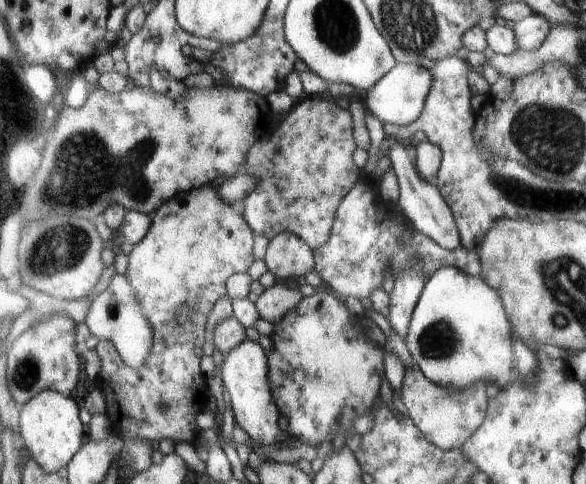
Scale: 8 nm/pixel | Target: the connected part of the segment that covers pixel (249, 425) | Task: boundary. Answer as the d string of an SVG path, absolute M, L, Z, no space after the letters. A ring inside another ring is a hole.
M249 338L234 347L224 358L221 367L223 385L229 391L234 422L249 435L257 447L273 446L283 441L283 431L277 425L277 407L273 399L273 389L269 385L269 366L267 357L259 343Z

